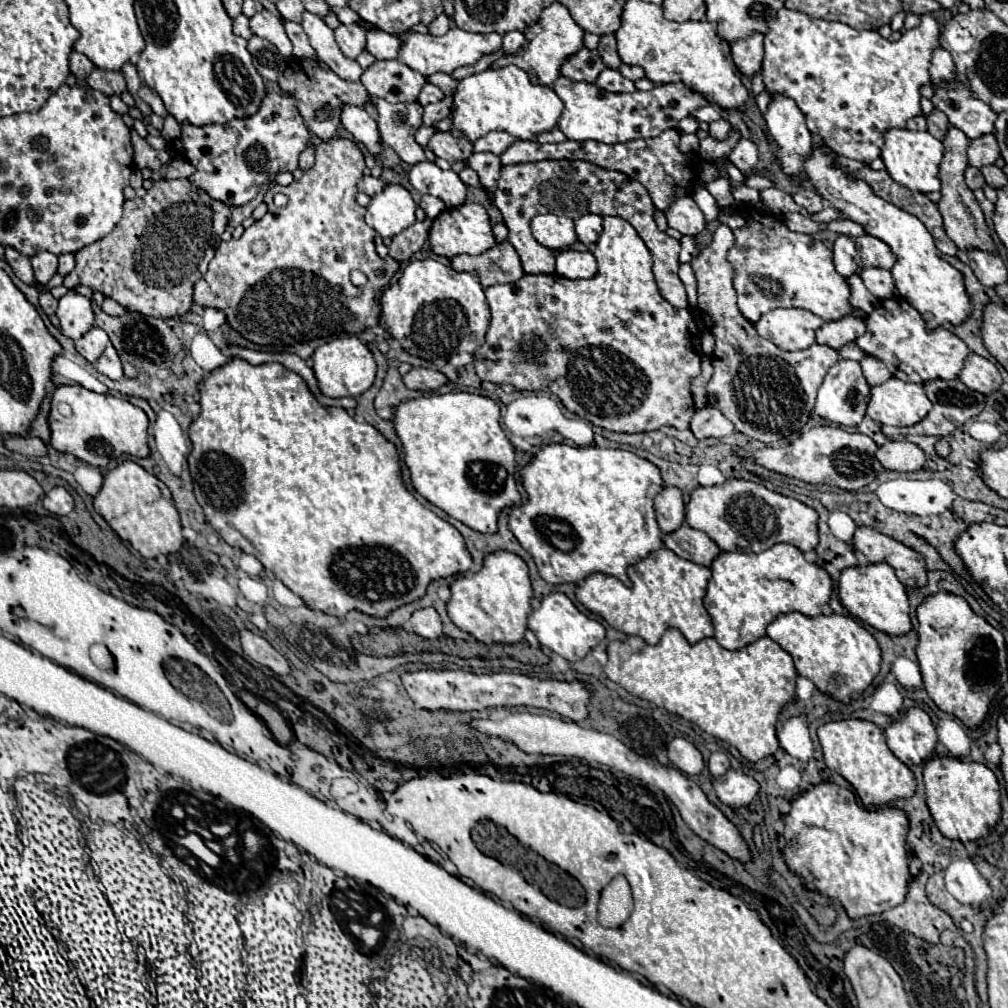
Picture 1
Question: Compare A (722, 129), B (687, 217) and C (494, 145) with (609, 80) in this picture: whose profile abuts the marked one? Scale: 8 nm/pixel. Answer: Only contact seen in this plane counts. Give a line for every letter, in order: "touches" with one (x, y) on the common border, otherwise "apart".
A: apart
B: apart
C: apart

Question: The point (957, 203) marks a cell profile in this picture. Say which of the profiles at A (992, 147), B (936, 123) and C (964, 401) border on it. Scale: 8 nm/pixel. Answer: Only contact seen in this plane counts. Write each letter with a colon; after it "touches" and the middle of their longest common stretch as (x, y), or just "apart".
A: touches (966, 153)
B: touches (946, 132)
C: apart

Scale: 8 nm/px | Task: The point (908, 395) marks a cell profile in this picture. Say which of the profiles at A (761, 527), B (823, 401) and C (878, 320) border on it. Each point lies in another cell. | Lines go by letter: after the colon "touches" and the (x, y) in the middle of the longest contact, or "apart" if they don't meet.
A: apart
B: touches (869, 400)
C: touches (906, 380)

